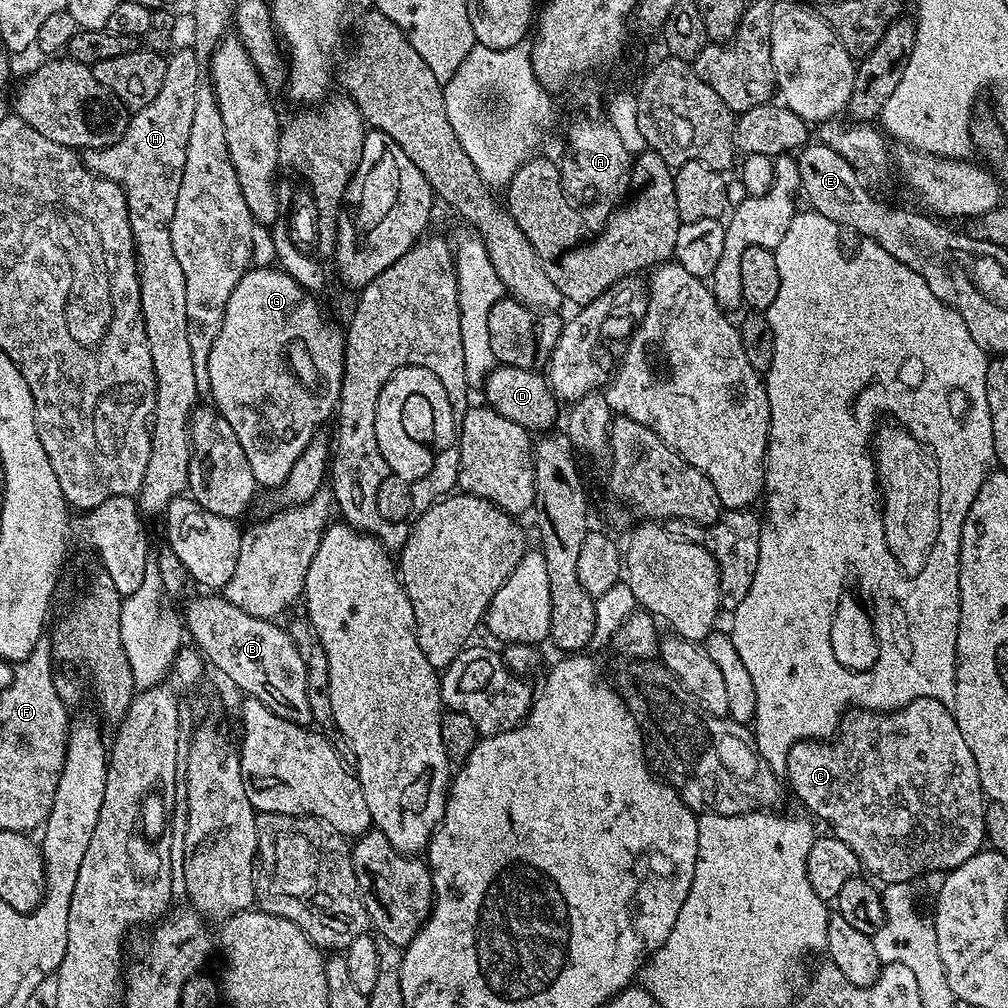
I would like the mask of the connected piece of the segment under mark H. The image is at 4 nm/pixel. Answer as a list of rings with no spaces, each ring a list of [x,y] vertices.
[[[178,48],[167,57],[162,89],[149,106],[137,109],[131,115],[123,138],[106,148],[85,149],[82,154],[84,164],[93,175],[120,185],[128,207],[132,200],[168,200],[168,192],[178,192],[181,186],[202,64],[194,48]]]

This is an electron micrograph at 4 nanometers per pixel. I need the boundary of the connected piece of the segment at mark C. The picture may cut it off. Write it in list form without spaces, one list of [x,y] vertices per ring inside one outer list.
[[[920,698],[905,705],[904,708],[888,713],[867,710],[849,711],[841,720],[838,735],[835,738],[829,739],[827,742],[823,740],[803,740],[793,746],[786,758],[784,772],[786,773],[787,787],[788,784],[792,787],[793,794],[813,812],[811,815],[817,821],[819,821],[818,819],[825,820],[832,827],[829,828],[831,835],[838,837],[842,842],[846,842],[846,846],[850,846],[850,850],[854,850],[854,854],[860,859],[861,869],[869,877],[875,878],[877,881],[882,880],[880,882],[885,885],[906,882],[932,871],[947,874],[953,868],[962,866],[962,862],[966,862],[974,853],[985,847],[984,809],[986,807],[986,797],[978,774],[978,762],[974,762],[974,754],[970,750],[970,746],[966,746],[964,735],[958,730],[958,724],[952,716],[951,709],[938,700]]]

